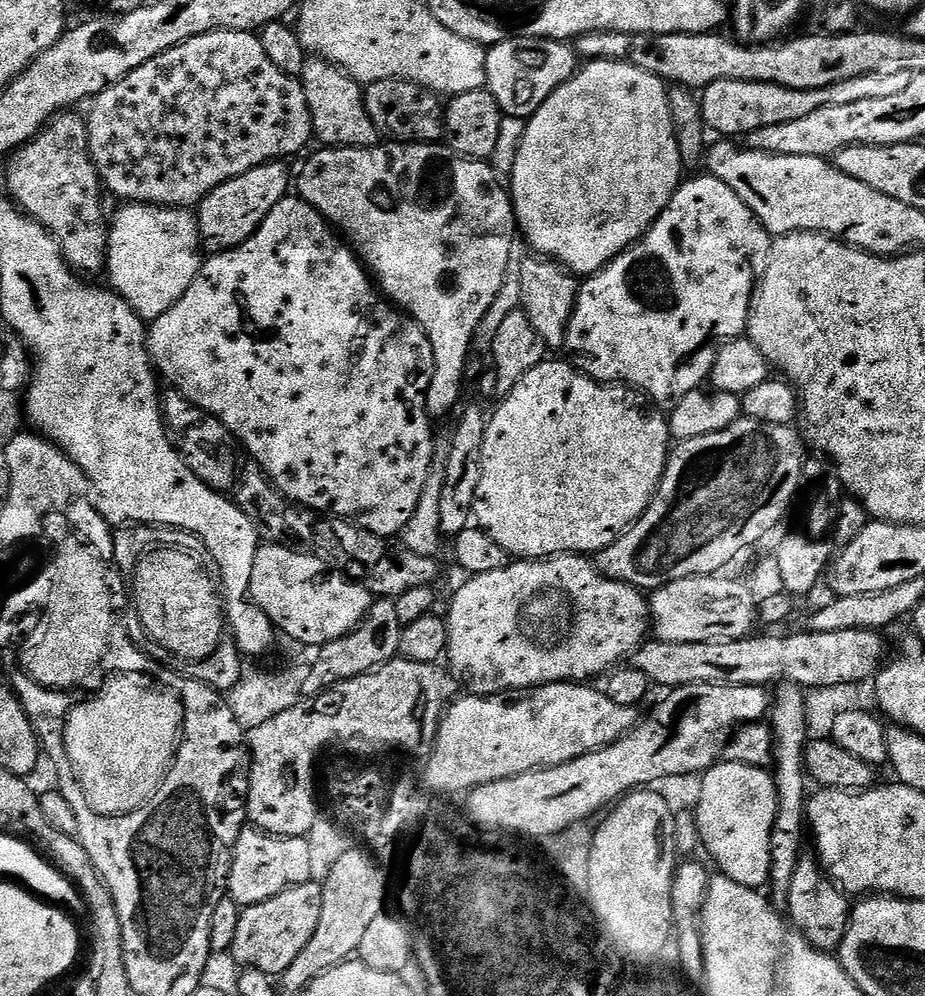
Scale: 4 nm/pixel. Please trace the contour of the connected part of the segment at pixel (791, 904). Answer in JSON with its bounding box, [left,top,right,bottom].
[786,855,850,953]

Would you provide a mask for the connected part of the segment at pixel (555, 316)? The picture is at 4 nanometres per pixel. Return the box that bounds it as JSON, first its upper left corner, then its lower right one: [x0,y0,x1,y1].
[520,254,581,350]

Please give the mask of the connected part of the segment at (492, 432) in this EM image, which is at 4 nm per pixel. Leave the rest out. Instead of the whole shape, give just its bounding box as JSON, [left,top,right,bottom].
[474,358,670,560]

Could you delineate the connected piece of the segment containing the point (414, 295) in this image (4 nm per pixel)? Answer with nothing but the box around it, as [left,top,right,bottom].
[294,142,518,417]

